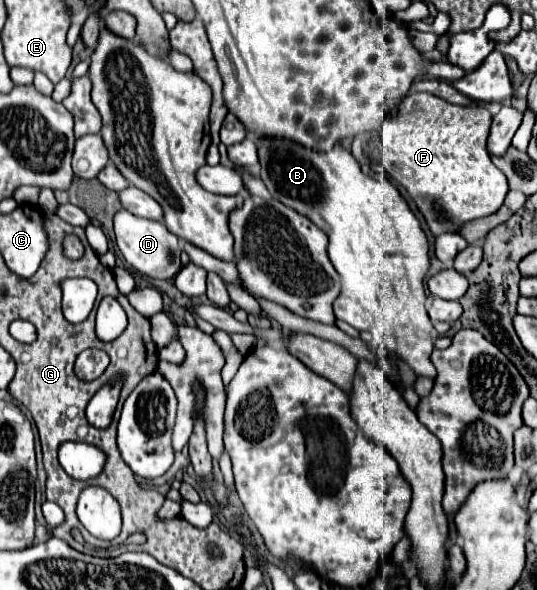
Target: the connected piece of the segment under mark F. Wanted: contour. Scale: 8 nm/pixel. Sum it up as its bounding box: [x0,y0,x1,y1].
[373,93,508,235]

